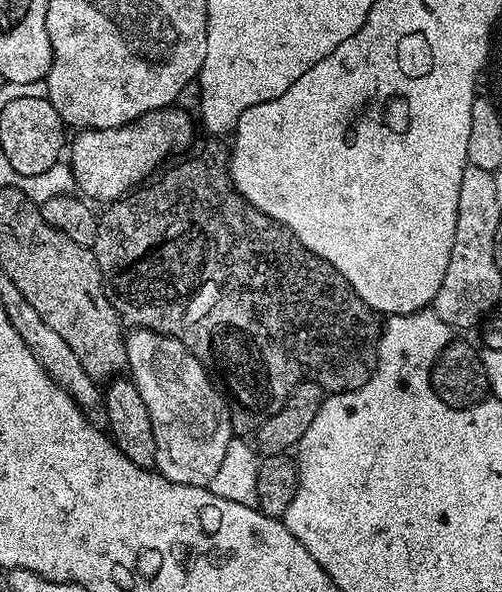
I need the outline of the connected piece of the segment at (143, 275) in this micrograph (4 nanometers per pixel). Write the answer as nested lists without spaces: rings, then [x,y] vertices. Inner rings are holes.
[[[223,140],[207,141],[211,142],[204,144],[203,151],[196,158],[184,157],[182,159],[184,162],[180,166],[173,167],[168,174],[160,173],[154,180],[140,185],[126,196],[110,203],[104,209],[107,211],[98,215],[97,240],[93,249],[97,268],[101,268],[103,287],[113,308],[119,313],[120,319],[128,327],[155,330],[158,334],[169,334],[172,338],[181,340],[181,344],[185,344],[187,351],[201,365],[210,368],[216,375],[219,373],[223,377],[222,385],[225,390],[225,385],[227,385],[226,393],[230,401],[236,407],[239,405],[243,409],[232,409],[232,431],[239,436],[251,436],[262,422],[269,420],[269,416],[273,416],[273,412],[281,408],[281,404],[285,404],[285,400],[293,392],[293,388],[297,388],[297,384],[316,382],[324,392],[333,394],[344,394],[347,390],[356,390],[365,385],[371,379],[371,374],[379,359],[381,318],[369,308],[369,304],[365,304],[365,300],[361,300],[353,293],[351,285],[324,258],[309,252],[286,226],[274,222],[269,215],[258,210],[256,206],[250,206],[247,199],[242,198],[235,191],[229,173],[228,143]]]

